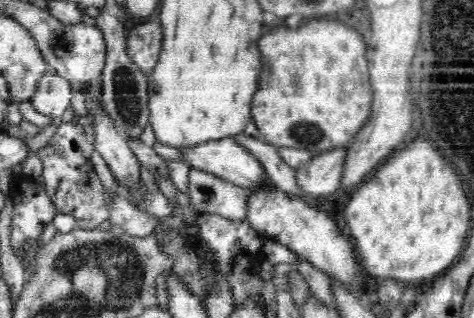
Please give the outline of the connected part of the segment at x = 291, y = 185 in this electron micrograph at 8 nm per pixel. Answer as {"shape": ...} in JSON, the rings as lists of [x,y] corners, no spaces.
{"shape":[[[243,132],[232,134],[232,141],[250,153],[254,157],[256,163],[265,172],[265,176],[270,181],[277,183],[282,190],[290,191],[292,194],[301,196],[296,183],[294,183],[293,168],[284,164],[282,157],[280,157],[279,148],[276,148],[264,141],[262,138],[248,136]]]}

